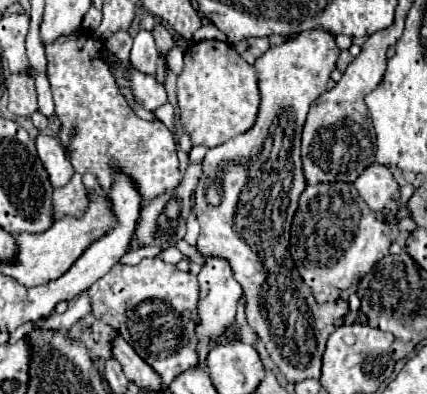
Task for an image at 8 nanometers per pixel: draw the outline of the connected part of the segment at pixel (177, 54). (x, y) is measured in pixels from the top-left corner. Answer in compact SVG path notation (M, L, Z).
M171 48L171 52L168 53L166 59L168 69L179 76L181 68L183 68L183 52L179 48Z

